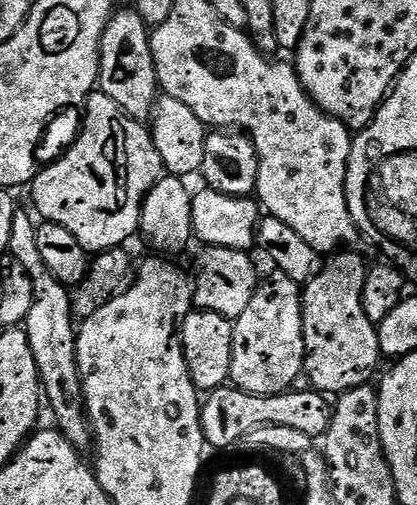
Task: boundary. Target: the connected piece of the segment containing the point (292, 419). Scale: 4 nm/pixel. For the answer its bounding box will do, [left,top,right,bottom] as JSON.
[199,387,332,449]

